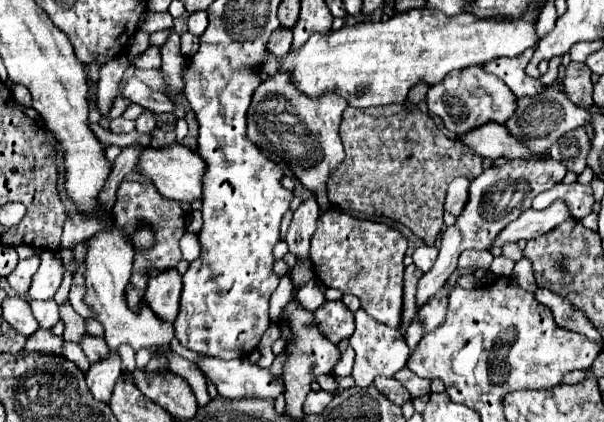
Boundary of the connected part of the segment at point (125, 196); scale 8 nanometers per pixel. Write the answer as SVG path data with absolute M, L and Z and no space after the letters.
M124 180L118 188L116 194L116 204L114 204L114 218L118 222L118 226L124 226L128 230L128 236L134 234L134 230L138 228L138 224L150 224L152 228L156 228L156 244L152 250L148 252L138 252L136 250L136 258L134 258L134 272L130 278L130 290L128 290L128 306L134 310L138 306L138 302L144 296L146 290L146 268L158 268L158 270L166 270L166 268L176 268L176 264L182 260L182 252L180 252L180 238L186 232L186 212L182 210L180 202L162 198L162 194L158 194L156 186L152 182L128 182Z

